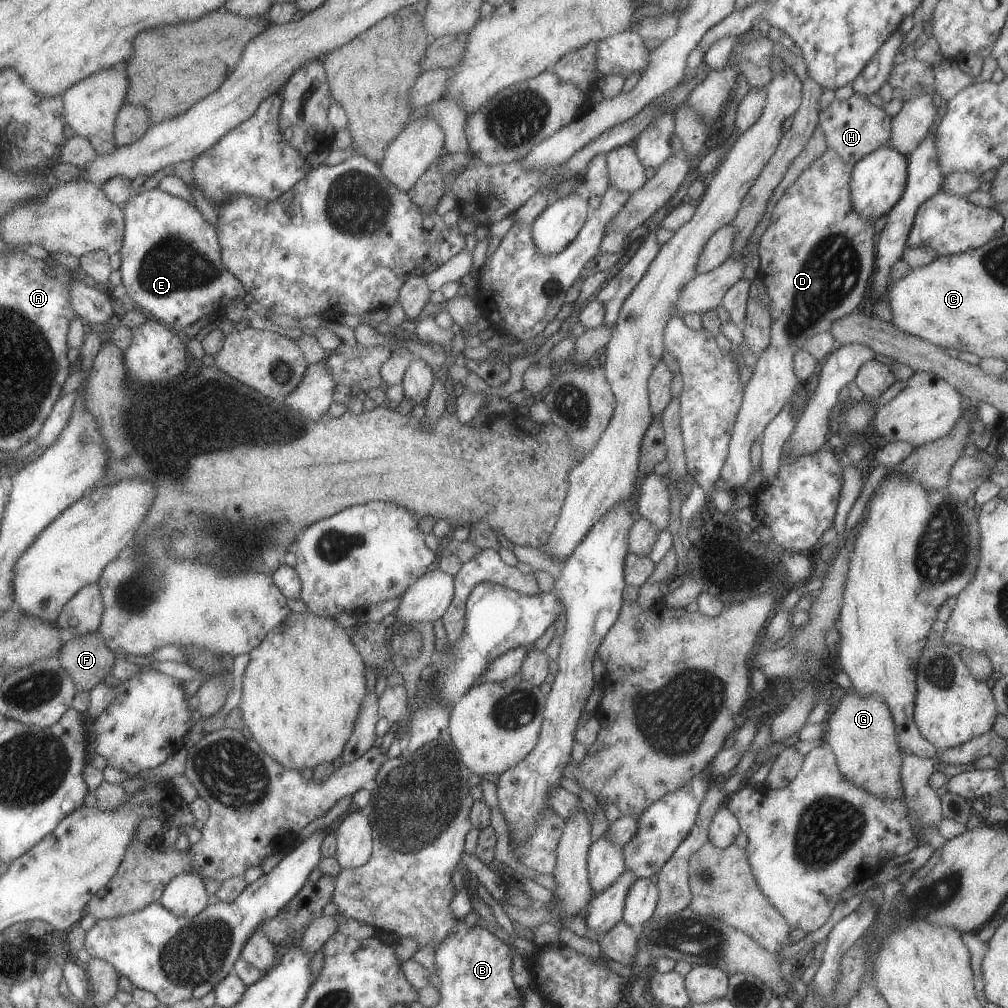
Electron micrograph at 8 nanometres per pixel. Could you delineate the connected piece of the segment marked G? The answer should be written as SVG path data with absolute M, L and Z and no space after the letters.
M853 690L841 692L839 705L825 718L823 740L831 747L839 772L853 786L876 796L883 802L902 799L900 779L901 750L894 729L894 714L874 695L860 697Z

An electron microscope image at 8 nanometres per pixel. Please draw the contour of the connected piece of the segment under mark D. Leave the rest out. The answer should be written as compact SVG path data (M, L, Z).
M833 149L825 151L805 166L797 179L782 193L770 216L769 224L761 234L757 250L760 258L758 275L770 298L769 344L757 358L753 374L743 389L742 401L736 414L728 442L728 455L720 470L720 477L731 490L745 486L751 472L749 448L761 437L765 425L785 406L795 392L798 380L794 375L792 356L800 344L817 333L828 332L830 324L853 312L859 306L869 276L874 271L873 224L853 210L850 201L850 172L852 165L844 161Z

